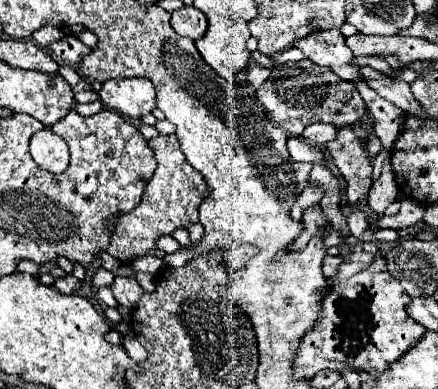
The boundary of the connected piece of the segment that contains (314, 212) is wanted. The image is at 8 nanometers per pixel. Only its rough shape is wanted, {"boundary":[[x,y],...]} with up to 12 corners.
{"boundary":[[321,208],[303,214],[303,232],[289,248],[301,250],[325,224]]}

